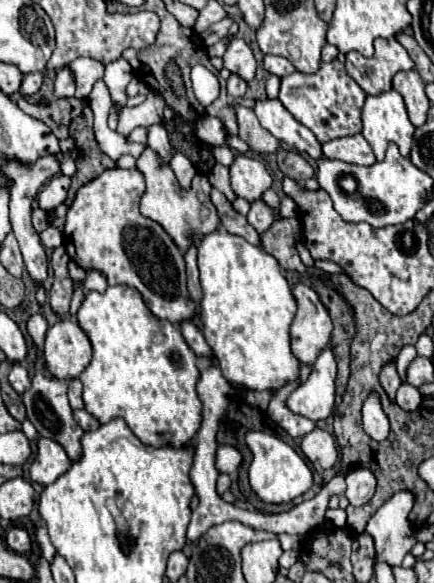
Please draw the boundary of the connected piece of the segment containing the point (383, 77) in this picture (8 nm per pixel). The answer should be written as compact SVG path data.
M377 38L371 58L349 52L345 68L367 94L375 94L391 90L391 78L401 70L411 70L413 60L395 38Z

